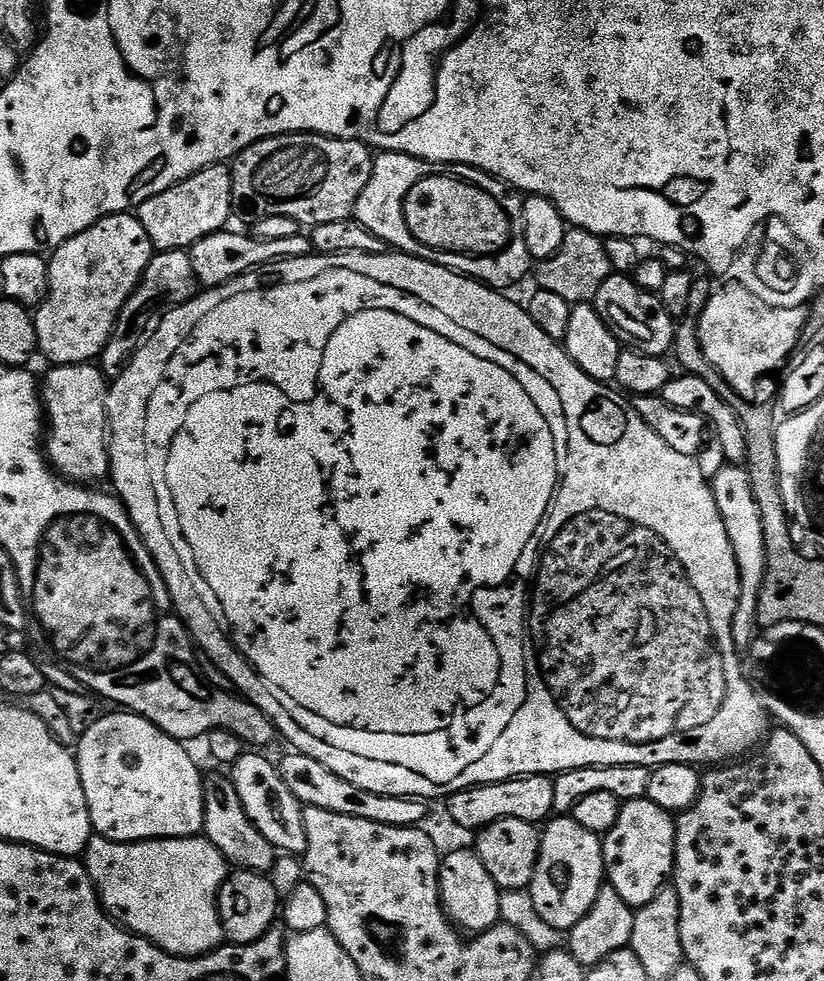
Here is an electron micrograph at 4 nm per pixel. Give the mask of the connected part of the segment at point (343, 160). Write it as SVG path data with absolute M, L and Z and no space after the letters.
M289 134L286 136L271 136L265 140L260 140L257 144L251 144L246 150L242 150L231 161L232 169L232 207L237 213L240 212L248 219L248 222L255 222L262 216L281 216L282 218L294 218L294 222L298 222L302 226L309 229L322 226L326 222L338 222L339 220L349 219L355 213L356 203L362 194L362 190L366 190L366 182L370 182L370 174L372 173L372 162L374 152L369 145L363 140L336 140L333 136L318 136L315 134Z

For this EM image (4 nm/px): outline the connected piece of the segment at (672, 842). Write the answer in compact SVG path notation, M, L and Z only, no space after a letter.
M647 798L620 805L618 822L603 833L604 874L607 883L618 890L618 898L632 909L646 906L673 879L676 867L676 820Z

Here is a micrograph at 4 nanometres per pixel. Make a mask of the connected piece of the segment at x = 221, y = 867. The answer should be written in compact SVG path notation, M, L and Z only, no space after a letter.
M93 838L82 863L105 912L128 931L145 936L177 958L202 956L221 947L225 937L217 896L230 875L230 865L207 838L139 840L137 844Z

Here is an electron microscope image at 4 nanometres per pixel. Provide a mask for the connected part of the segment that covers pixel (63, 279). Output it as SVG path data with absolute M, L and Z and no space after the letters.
M116 212L113 216L104 216L94 226L90 226L86 230L82 230L82 234L78 234L74 238L70 238L62 245L61 248L55 249L51 253L48 260L48 273L50 274L50 286L48 293L39 308L35 309L34 319L36 322L36 343L38 345L39 355L45 356L46 359L52 360L53 365L59 366L61 364L87 364L95 361L100 355L100 351L106 346L106 342L112 337L112 332L116 328L116 319L122 310L122 306L130 298L130 294L140 284L140 279L145 270L150 266L154 255L154 249L150 242L150 234L146 234L146 230L142 226L142 222L135 214L127 212Z

